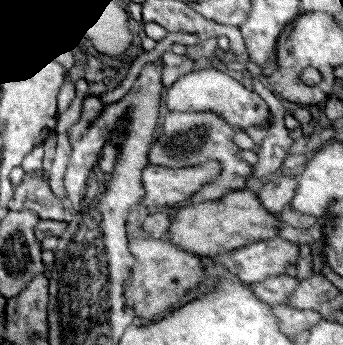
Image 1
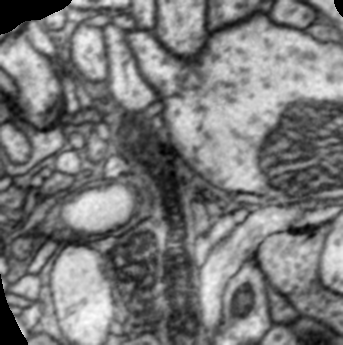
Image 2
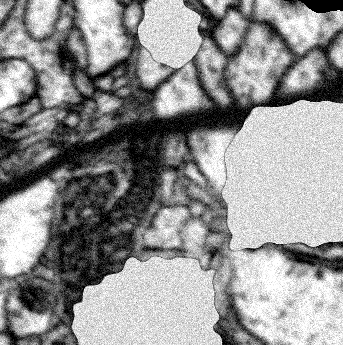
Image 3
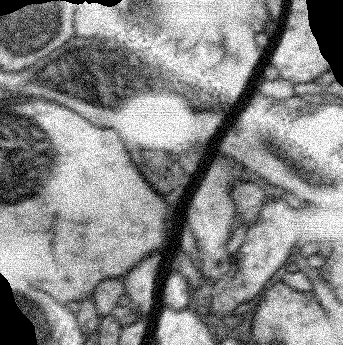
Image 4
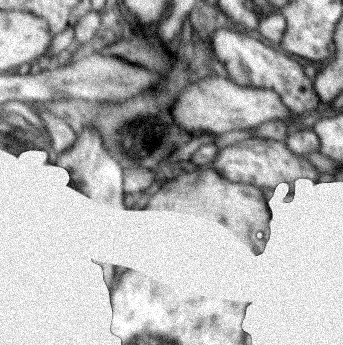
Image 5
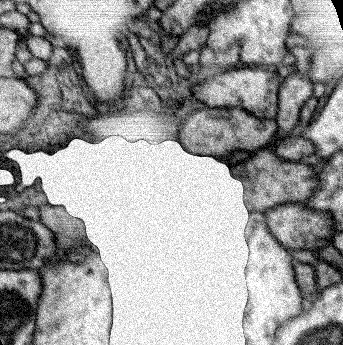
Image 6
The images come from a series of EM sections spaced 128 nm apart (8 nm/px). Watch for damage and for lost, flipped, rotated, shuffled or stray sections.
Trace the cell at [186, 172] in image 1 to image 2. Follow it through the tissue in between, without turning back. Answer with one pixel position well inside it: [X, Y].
[125, 82]

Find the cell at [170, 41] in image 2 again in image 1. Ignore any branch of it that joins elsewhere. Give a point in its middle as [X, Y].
[237, 219]

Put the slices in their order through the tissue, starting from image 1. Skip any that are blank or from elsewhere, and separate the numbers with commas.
1, 4, 5, 6, 3, 2

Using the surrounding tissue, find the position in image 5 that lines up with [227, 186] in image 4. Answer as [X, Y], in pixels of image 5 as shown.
[183, 91]

